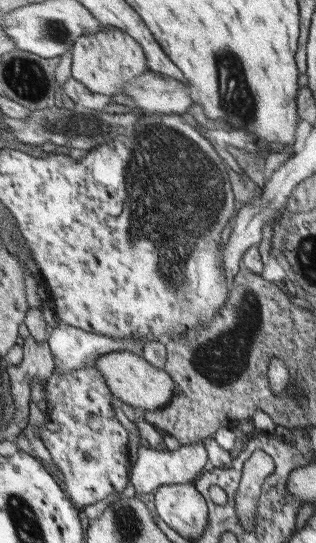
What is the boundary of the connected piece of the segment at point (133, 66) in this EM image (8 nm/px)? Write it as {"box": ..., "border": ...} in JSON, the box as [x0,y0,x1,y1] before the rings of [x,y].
{"box":[70,25,149,97],"border":[[[103,25],[103,28],[94,34],[79,36],[73,42],[70,54],[72,79],[85,86],[91,93],[105,94],[109,97],[124,94],[125,84],[149,69],[141,45],[125,32],[109,25]]]}

